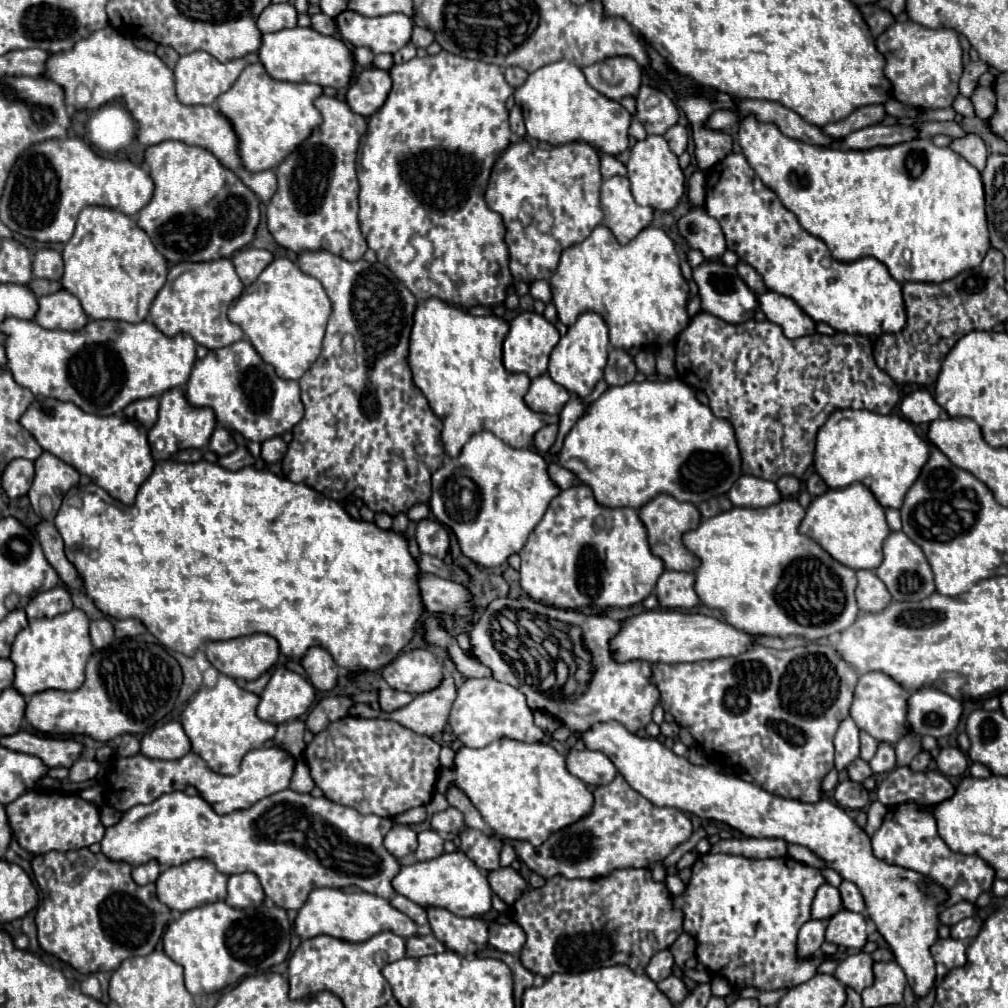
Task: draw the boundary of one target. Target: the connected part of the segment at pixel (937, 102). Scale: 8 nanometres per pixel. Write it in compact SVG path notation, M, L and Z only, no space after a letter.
M912 20L896 22L876 38L876 46L886 58L884 74L892 82L894 98L920 110L952 106L962 76L962 48L954 30L930 30Z

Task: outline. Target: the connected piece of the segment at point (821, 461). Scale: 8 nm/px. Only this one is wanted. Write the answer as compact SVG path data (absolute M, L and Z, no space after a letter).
M838 410L818 432L814 468L828 488L846 488L862 482L884 508L900 508L928 456L928 444L904 418L896 414L882 416L870 410Z

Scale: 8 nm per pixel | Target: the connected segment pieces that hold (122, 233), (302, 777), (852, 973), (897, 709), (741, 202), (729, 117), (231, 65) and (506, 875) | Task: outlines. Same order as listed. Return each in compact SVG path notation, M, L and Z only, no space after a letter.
M86 206L80 212L76 230L62 250L62 258L64 258L62 286L82 302L84 312L92 320L126 320L132 324L142 322L148 316L150 304L156 298L158 290L164 286L168 274L168 264L164 256L154 248L152 240L136 224L136 220L106 206Z
M298 760L296 762L296 770L294 770L294 776L292 776L292 782L290 782L290 788L296 790L296 792L312 792L314 788L314 780L310 776L310 768L304 760Z
M866 952L850 954L846 960L842 960L836 968L836 978L844 984L854 988L856 992L862 992L870 984L874 984L874 972L872 972L872 956Z
M868 672L862 674L854 692L854 702L850 708L852 720L858 724L860 730L874 736L878 742L886 742L896 746L902 736L910 732L910 724L906 720L908 714L908 696L910 692L904 690L898 682L882 672Z
M740 152L728 154L708 170L704 206L722 224L728 250L754 266L768 290L792 298L816 322L826 322L834 330L860 336L904 330L906 306L902 284L890 276L888 268L872 256L856 262L834 260L826 244L800 226L796 214L784 208Z
M716 110L706 120L706 128L722 130L735 135L738 132L738 116L729 110Z
M196 50L192 54L180 56L176 68L174 68L174 76L176 76L176 96L182 104L214 104L214 100L226 92L236 78L240 76L242 68L246 68L248 62L244 58L240 60L232 60L232 62L218 62L214 56L210 56L208 52Z
M506 866L506 868L498 868L498 870L492 870L488 872L488 882L490 882L490 888L492 892L496 892L508 906L514 904L514 900L526 890L526 880L512 868L512 866Z

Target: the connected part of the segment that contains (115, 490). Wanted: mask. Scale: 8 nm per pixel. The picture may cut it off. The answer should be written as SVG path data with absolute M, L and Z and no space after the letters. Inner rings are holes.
M38 396L20 418L20 424L38 440L38 444L74 466L80 474L92 478L114 500L132 506L140 484L152 474L154 458L148 444L146 428L128 422L124 416L94 416L82 412L76 404Z

